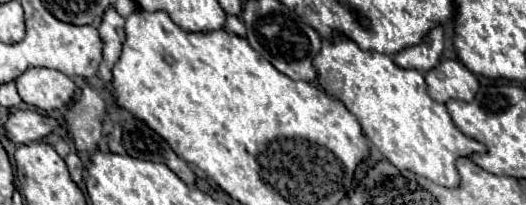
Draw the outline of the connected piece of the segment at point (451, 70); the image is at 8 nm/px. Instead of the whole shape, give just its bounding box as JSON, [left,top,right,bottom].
[424,59,478,103]

